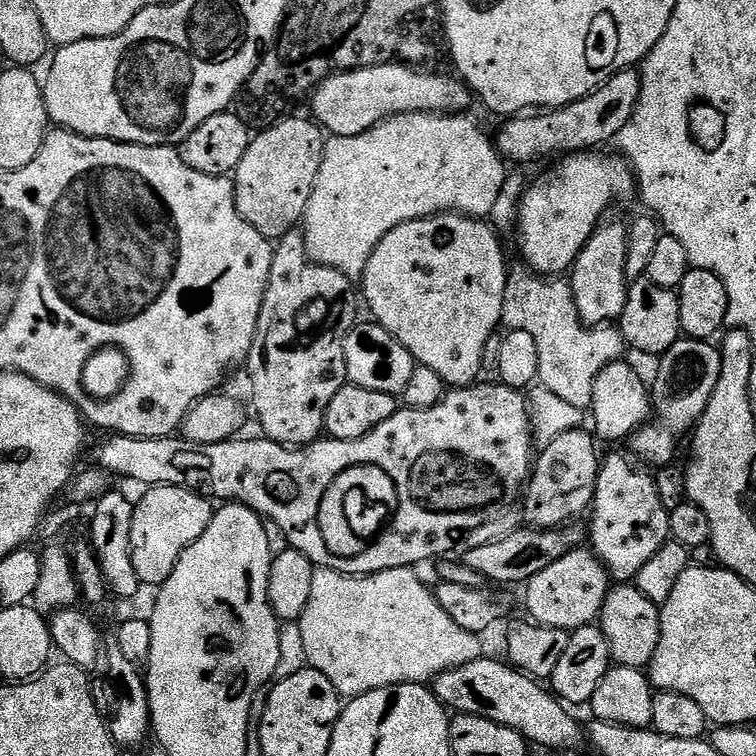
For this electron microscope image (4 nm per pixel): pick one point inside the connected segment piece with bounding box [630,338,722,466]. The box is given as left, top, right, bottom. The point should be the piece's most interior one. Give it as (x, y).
(688, 372)

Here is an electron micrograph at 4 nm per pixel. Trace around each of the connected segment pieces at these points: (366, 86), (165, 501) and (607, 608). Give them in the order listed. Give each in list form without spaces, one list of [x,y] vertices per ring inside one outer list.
[[[393,62],[376,64],[372,68],[356,68],[353,72],[337,72],[321,82],[312,93],[311,115],[325,133],[357,136],[403,112],[463,113],[470,97],[468,85],[455,75],[439,76],[428,71],[432,70],[417,70],[403,62]]]
[[[152,486],[135,505],[136,513],[132,523],[132,557],[134,570],[138,570],[141,585],[159,586],[170,578],[174,566],[178,566],[178,558],[189,546],[210,526],[213,505],[199,492],[191,492],[185,488],[169,488]]]
[[[620,582],[609,587],[598,627],[604,631],[612,659],[619,667],[644,670],[651,665],[660,641],[660,608],[639,592],[635,583]]]

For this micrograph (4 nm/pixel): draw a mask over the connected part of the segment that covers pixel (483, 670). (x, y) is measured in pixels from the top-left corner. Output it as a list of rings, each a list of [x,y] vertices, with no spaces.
[[[481,658],[443,672],[434,681],[434,691],[440,703],[466,716],[481,716],[490,722],[498,722],[522,734],[533,745],[541,744],[544,748],[578,747],[580,724],[568,713],[571,711],[545,685],[544,689],[539,679],[501,660]]]

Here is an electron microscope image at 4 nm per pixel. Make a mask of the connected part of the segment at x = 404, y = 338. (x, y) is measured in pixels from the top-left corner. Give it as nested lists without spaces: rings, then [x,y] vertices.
[[[445,212],[390,230],[378,242],[374,254],[370,254],[370,262],[366,262],[362,300],[372,311],[371,319],[394,334],[410,350],[419,367],[434,370],[452,388],[467,388],[481,379],[486,342],[497,335],[496,327],[502,324],[510,264],[504,261],[504,248],[499,239],[491,223],[475,216]]]

